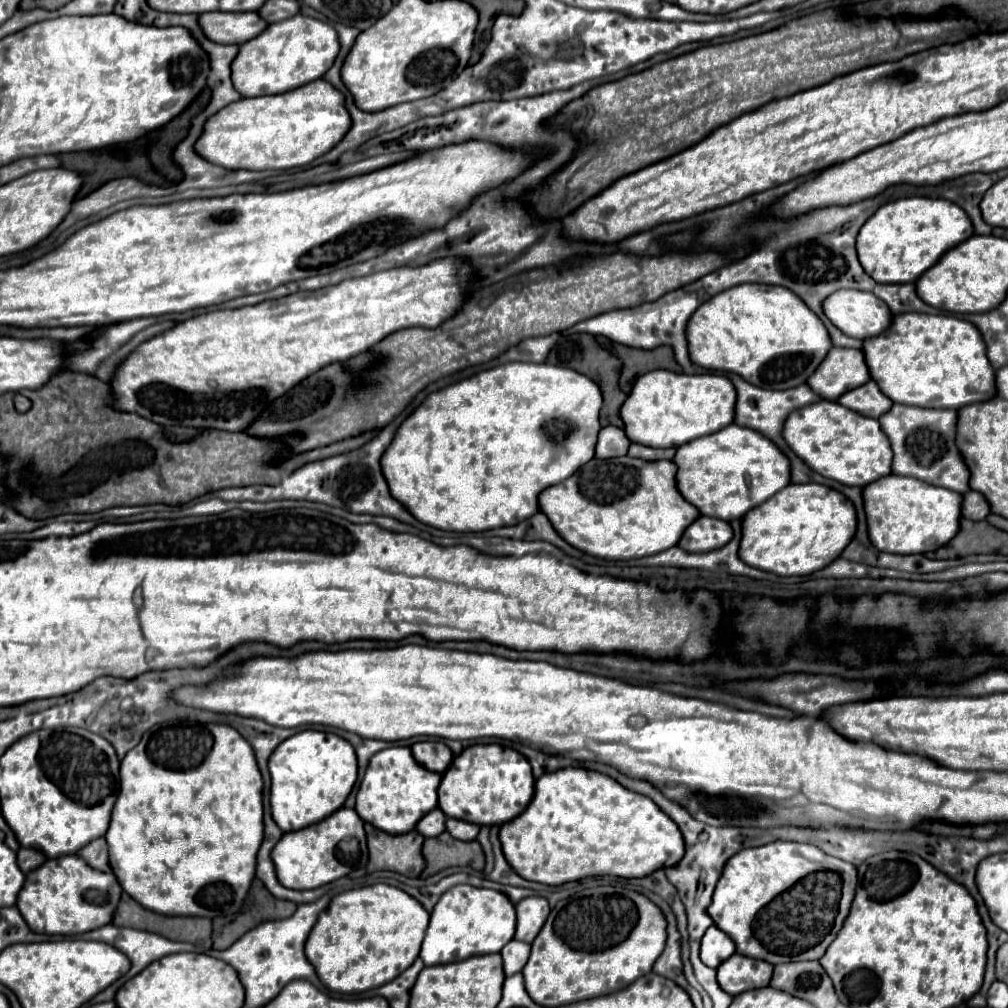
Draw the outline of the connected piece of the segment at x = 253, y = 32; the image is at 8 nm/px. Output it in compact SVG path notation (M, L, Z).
M205 13L199 15L205 35L219 43L243 45L261 35L269 23L255 13Z

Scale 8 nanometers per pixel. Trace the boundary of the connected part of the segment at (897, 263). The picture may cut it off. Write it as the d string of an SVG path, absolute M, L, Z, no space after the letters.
M907 197L887 203L867 219L857 235L859 261L877 283L913 283L931 265L939 261L943 253L973 237L973 225L967 213L945 199Z

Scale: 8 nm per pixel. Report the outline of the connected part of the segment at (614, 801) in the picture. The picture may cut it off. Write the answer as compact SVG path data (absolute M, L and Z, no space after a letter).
M577 767L539 777L529 807L509 821L509 825L501 825L499 841L507 863L517 875L545 885L563 885L589 875L645 877L657 869L677 865L685 851L681 831L665 817L665 813L661 813L661 809L657 809L657 805L653 805L653 801L649 801L649 797L629 791L609 775Z

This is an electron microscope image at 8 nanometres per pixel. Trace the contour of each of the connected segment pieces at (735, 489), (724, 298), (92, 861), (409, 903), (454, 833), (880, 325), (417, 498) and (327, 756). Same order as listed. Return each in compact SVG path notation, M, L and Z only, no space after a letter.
M737 423L709 437L689 441L689 445L681 445L673 461L679 467L677 485L685 501L695 505L701 515L723 521L745 517L747 511L765 503L791 483L791 463L787 455L765 435Z
M739 285L705 301L689 319L689 357L693 363L741 375L763 389L791 389L807 383L833 343L823 321L801 297L785 287Z
M95 839L89 845L85 845L79 853L77 853L87 865L91 865L93 869L99 869L103 873L109 873L109 859L107 859L107 843L105 839Z
M377 883L377 885L361 887L361 889L349 889L335 895L329 907L321 911L305 943L305 957L315 967L319 981L329 991L347 993L347 995L363 993L393 981L417 959L427 923L429 923L429 913L423 909L423 905L397 887Z
M447 819L445 821L445 827L451 833L451 837L461 839L461 841L473 841L477 837L477 833L479 833L479 827L477 825L467 823L467 821L461 821L461 819Z
M845 289L825 299L825 315L845 335L855 339L869 339L881 335L893 321L893 313L885 301L873 293Z
M505 363L505 365L493 367L493 369L475 373L475 375L471 375L459 383L453 383L437 393L431 393L401 423L401 427L397 429L397 437L393 439L393 445L389 445L389 449L385 451L381 467L383 467L385 479L389 483L393 497L397 497L397 501L401 501L421 523L427 523L437 529L461 531L461 533L469 533L469 531L477 533L477 531L489 531L489 529L497 529L497 527L517 525L539 511L537 499L539 499L541 491L569 479L581 465L585 465L587 461L593 459L597 433L601 431L601 425L599 425L601 405L603 405L603 397L601 397L599 387L589 377L585 377L573 369L549 365L549 363L539 363L539 365L537 363Z
M301 731L285 739L269 757L271 773L271 815L285 831L313 825L341 809L357 781L357 755L353 747L323 731Z

